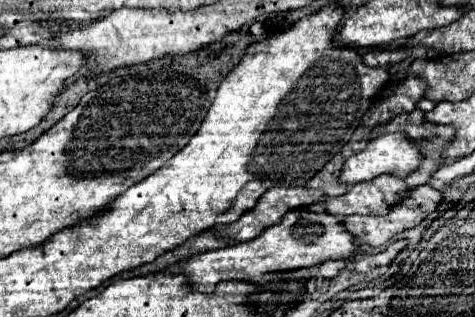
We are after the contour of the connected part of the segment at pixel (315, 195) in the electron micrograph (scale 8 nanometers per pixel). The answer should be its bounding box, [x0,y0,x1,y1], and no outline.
[213,187,323,243]

